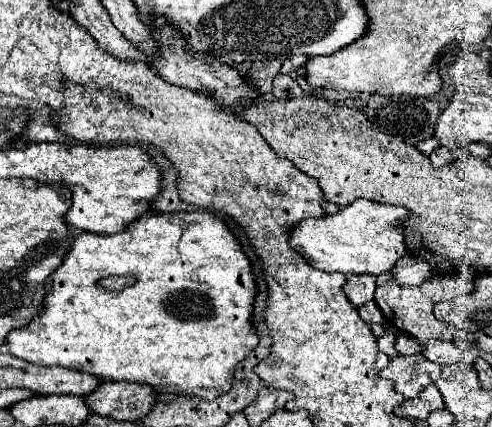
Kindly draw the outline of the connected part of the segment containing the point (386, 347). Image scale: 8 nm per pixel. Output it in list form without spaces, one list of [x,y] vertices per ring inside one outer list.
[[[390,325],[390,327],[388,327],[388,331],[384,333],[384,337],[380,337],[380,339],[378,339],[378,347],[380,347],[380,351],[382,351],[382,353],[386,353],[390,359],[398,357],[398,351],[394,349],[396,337],[394,337],[394,333],[392,333],[392,331],[394,331],[394,327]]]

